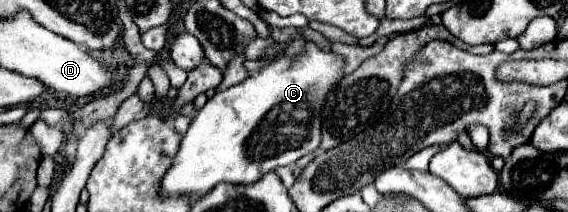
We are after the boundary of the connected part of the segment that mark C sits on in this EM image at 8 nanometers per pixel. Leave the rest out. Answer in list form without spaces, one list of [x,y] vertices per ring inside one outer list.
[[[306,41],[304,51],[296,57],[274,57],[258,73],[246,77],[242,83],[216,93],[192,119],[172,167],[162,177],[162,191],[166,195],[208,193],[216,183],[254,183],[276,167],[292,165],[300,157],[320,147],[322,137],[322,107],[328,93],[344,77],[344,59],[332,51],[322,51],[316,43]]]

